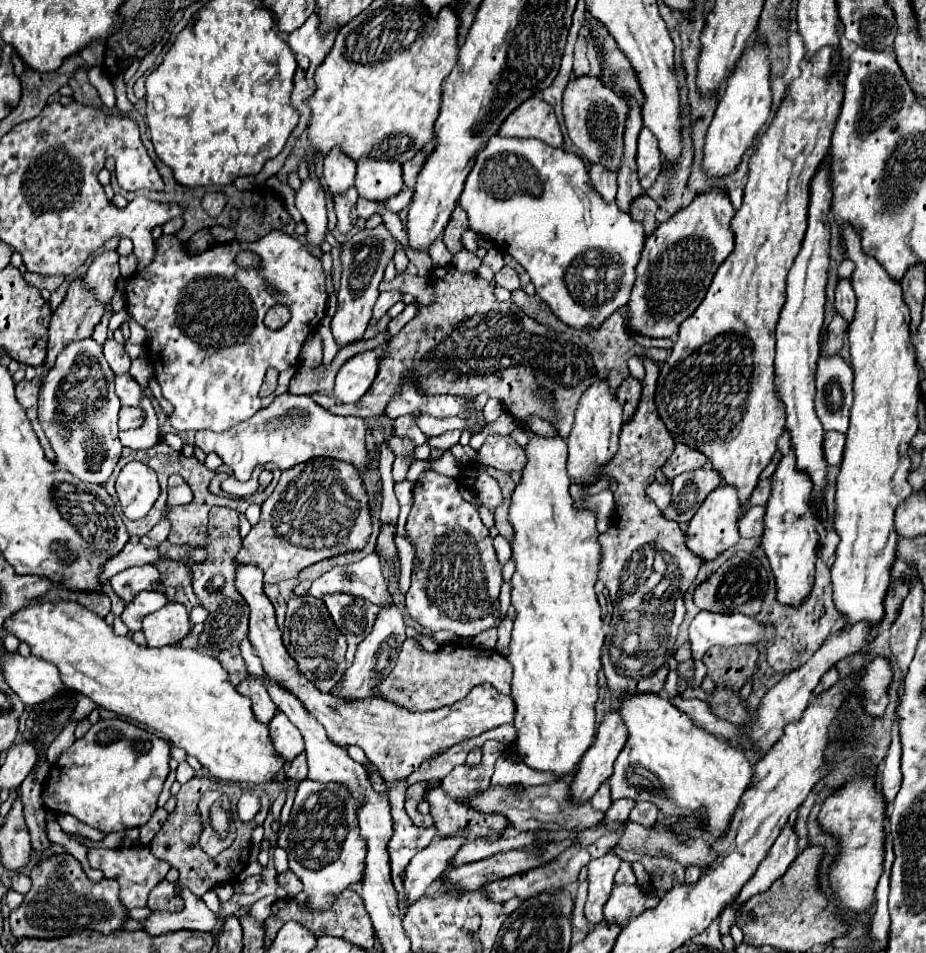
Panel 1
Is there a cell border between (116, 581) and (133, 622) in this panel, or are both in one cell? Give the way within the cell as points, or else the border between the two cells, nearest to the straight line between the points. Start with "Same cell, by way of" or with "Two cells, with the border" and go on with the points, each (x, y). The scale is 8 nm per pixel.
Two cells, with the border (126, 604), (132, 601), (132, 599), (136, 597), (138, 593), (144, 591), (157, 590)

